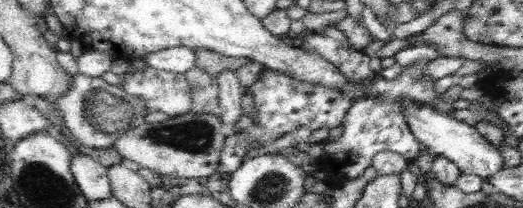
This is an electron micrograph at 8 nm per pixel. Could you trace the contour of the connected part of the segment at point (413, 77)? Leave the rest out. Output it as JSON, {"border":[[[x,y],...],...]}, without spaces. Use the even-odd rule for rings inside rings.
{"border":[[[417,62],[403,68],[403,72],[395,80],[385,80],[377,75],[370,81],[370,94],[377,97],[365,98],[353,102],[343,120],[341,127],[343,133],[341,137],[333,141],[330,137],[323,140],[324,155],[318,158],[316,166],[325,171],[324,181],[337,187],[345,180],[353,180],[363,174],[365,168],[370,166],[373,156],[381,151],[391,151],[411,159],[417,153],[423,150],[419,142],[416,142],[415,135],[409,131],[407,120],[401,115],[400,102],[404,98],[410,98],[420,102],[420,104],[429,104],[431,109],[435,109],[437,104],[437,92],[435,92],[435,80],[432,80],[425,70],[430,62]]]}

